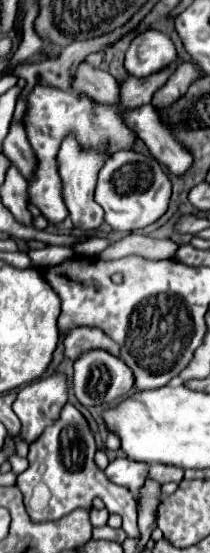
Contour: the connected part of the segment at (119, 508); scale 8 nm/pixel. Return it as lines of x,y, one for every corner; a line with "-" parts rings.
66,403
60,419
52,427
46,427
44,435
30,445
30,467
18,475
16,485
24,495
26,511
32,521
54,521
72,513
74,509
90,509
92,499
100,497
110,513
118,513
122,517
122,529
128,533
128,537
136,537
138,513
134,495
106,479
106,475
94,463
94,453
96,443
86,419
74,405

